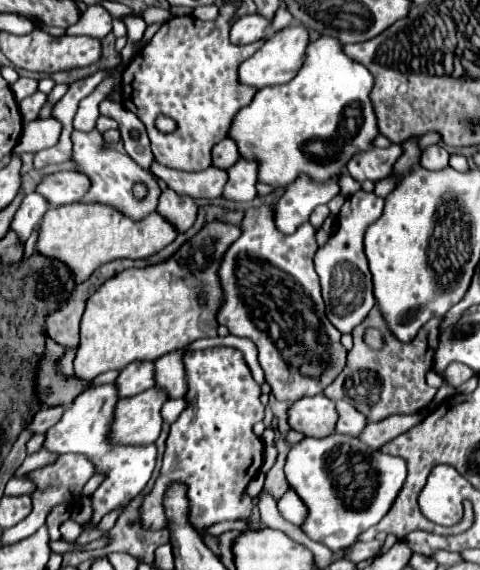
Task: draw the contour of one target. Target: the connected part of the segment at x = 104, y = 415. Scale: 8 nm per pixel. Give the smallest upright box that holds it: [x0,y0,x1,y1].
[45,383,157,527]

